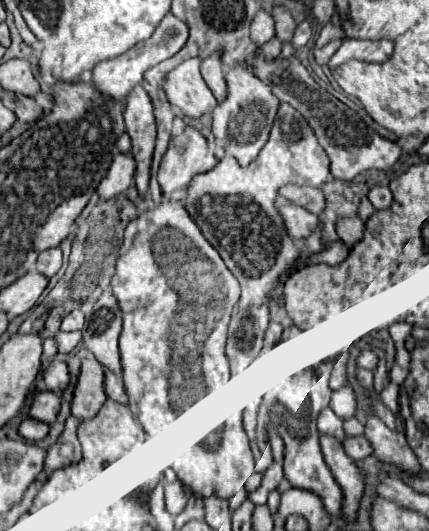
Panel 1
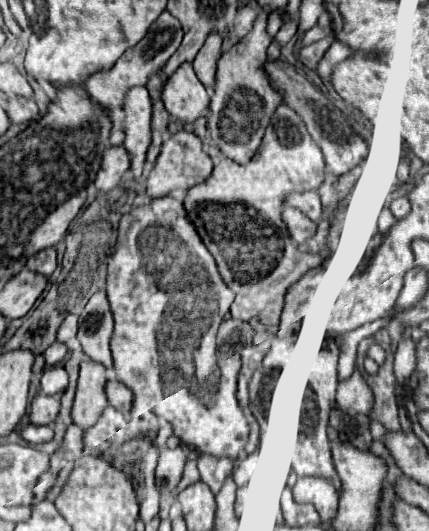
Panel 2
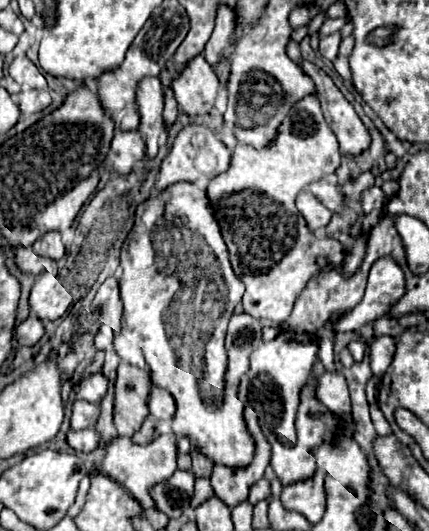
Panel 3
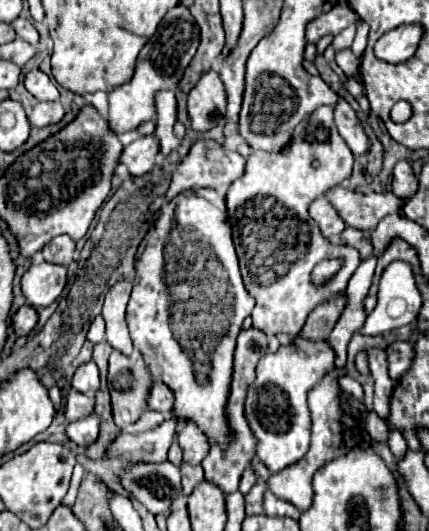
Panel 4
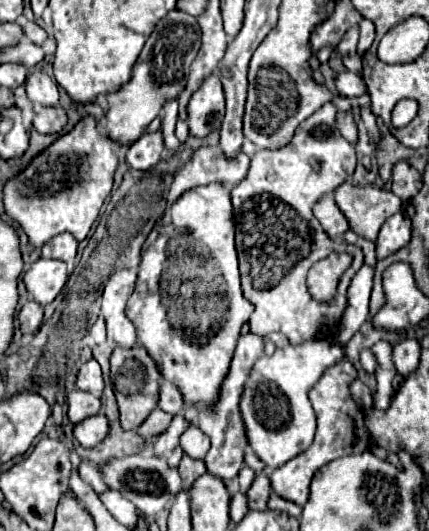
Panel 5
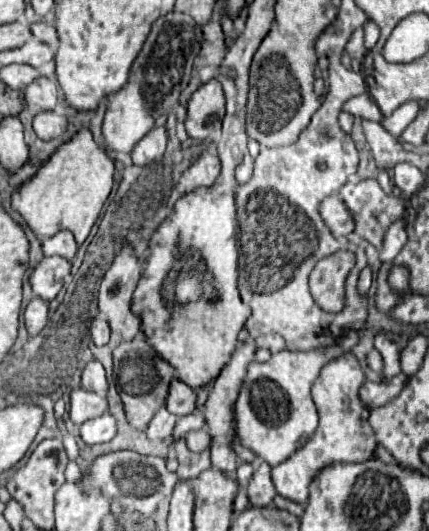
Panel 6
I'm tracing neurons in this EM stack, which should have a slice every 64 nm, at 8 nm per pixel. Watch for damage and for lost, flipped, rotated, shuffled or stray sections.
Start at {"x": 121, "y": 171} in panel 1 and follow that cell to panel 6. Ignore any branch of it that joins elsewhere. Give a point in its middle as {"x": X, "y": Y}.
{"x": 152, "y": 148}

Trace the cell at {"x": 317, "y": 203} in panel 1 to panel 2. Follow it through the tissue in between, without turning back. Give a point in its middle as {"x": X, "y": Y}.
{"x": 310, "y": 204}

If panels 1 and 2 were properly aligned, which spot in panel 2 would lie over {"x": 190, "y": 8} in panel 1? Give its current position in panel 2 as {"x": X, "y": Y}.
{"x": 184, "y": 6}

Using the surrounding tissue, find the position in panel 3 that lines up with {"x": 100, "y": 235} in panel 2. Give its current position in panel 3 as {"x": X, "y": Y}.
{"x": 111, "y": 224}

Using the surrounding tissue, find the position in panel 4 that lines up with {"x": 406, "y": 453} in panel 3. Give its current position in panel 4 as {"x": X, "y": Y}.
{"x": 416, "y": 461}

